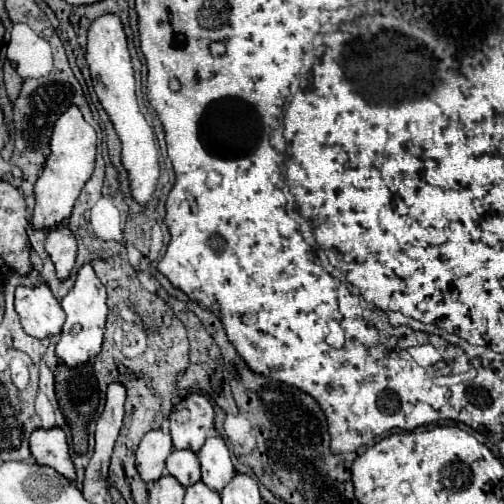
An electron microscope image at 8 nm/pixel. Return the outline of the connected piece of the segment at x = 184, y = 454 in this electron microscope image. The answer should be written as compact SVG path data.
M174 449L166 461L166 469L174 475L184 487L196 483L200 479L200 461L198 453L190 449Z

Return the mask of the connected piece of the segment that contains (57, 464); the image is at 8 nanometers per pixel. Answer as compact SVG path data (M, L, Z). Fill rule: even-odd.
M60 427L34 429L30 437L30 451L38 465L48 465L62 473L66 479L76 481L76 467L70 459L66 433Z

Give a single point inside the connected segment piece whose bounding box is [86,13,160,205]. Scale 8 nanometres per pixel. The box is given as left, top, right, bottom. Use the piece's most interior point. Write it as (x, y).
(107, 53)

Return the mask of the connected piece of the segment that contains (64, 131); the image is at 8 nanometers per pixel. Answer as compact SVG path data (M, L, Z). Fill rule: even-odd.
M70 107L62 119L54 125L52 131L52 141L50 141L52 153L44 165L44 171L40 179L34 185L36 193L36 205L34 205L34 215L32 215L32 227L34 229L44 229L50 231L58 227L62 221L66 221L74 209L74 203L94 173L94 163L96 163L96 131L90 127L78 107Z

